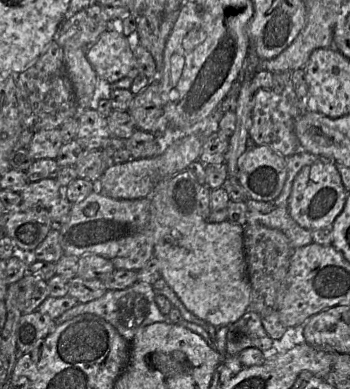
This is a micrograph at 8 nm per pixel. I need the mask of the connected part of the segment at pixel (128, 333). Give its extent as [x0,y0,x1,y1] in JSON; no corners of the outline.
[55,282,168,342]

